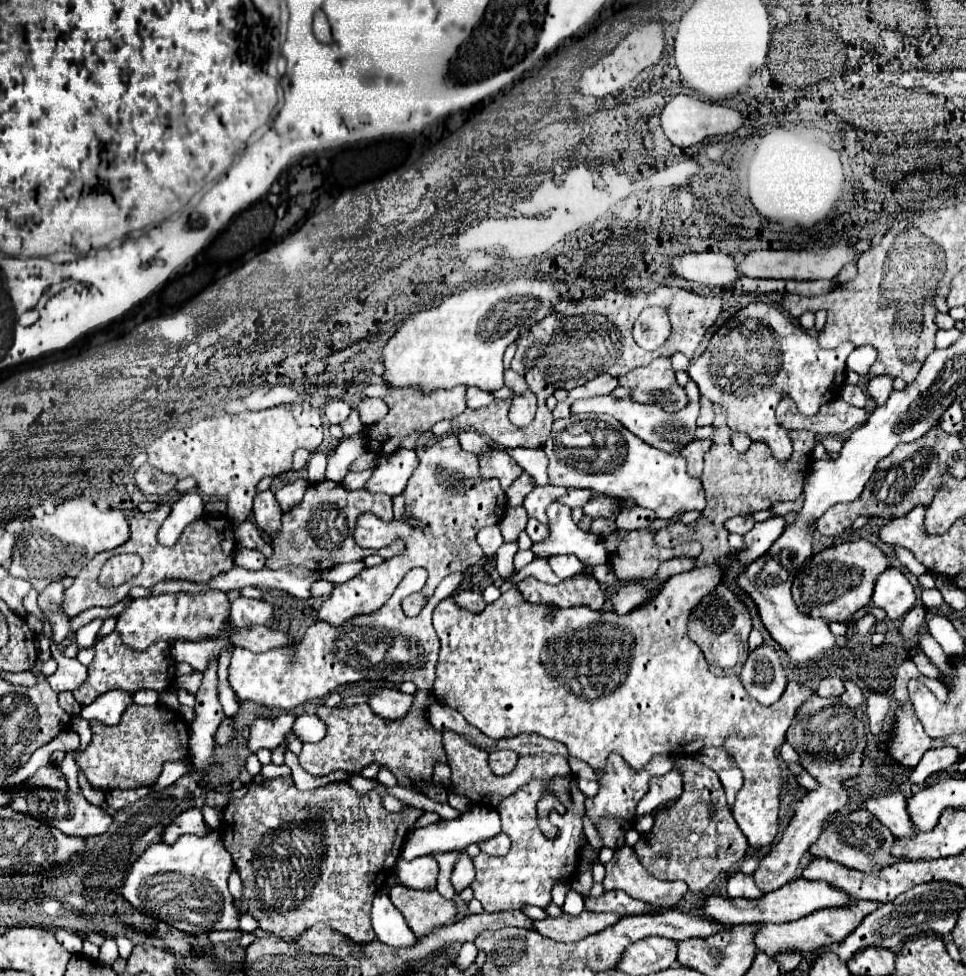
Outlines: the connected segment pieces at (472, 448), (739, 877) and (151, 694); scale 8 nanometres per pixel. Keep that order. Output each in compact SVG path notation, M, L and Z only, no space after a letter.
M459 432L457 437L461 448L476 456L479 456L480 454L484 455L490 450L493 450L493 446L491 446L483 436L479 436L477 432Z
M733 874L727 882L727 892L731 898L759 898L761 890L755 886L753 876L749 874Z
M143 689L134 693L133 699L135 704L154 705L158 702L158 693L150 689Z

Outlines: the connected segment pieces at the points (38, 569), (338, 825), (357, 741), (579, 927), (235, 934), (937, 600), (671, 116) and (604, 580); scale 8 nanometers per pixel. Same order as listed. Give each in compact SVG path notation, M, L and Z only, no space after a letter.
M65 500L55 508L53 514L29 518L23 524L23 532L17 536L17 546L13 548L9 574L31 582L40 593L51 580L61 580L67 576L75 578L95 554L113 550L125 540L129 540L129 522L121 510L101 512L91 500Z
M291 776L271 778L263 784L247 784L247 794L227 804L221 820L225 850L233 856L235 868L243 880L243 912L255 916L261 930L279 938L297 936L313 924L325 922L357 944L375 940L369 920L373 898L391 874L401 856L407 832L421 814L423 810L417 808L391 814L383 808L377 792L359 796L347 782L331 782L311 792L297 790Z
M417 690L413 710L403 720L387 720L369 708L369 704L355 704L351 708L329 708L319 706L315 716L319 716L325 726L327 734L317 744L303 744L299 762L301 766L313 776L327 776L331 772L343 770L347 774L359 774L369 764L381 764L389 772L395 774L397 784L419 794L425 794L425 782L431 782L433 766L437 762L447 764L447 754L441 742L441 730L433 728L425 718L425 706L433 702L435 696L431 692Z
M583 910L579 916L569 916L569 914L561 914L557 918L543 918L543 920L533 920L533 928L551 940L557 942L577 942L589 934L597 934L601 930L605 930L607 926L611 926L613 922L617 922L621 916L615 912L589 912Z
M213 931L209 933L211 942L226 942L239 939L243 935L241 931Z
M933 588L933 590L923 590L921 600L923 600L923 606L925 606L925 608L939 608L939 606L943 604L941 592L939 592L937 588Z
M683 94L671 98L665 104L665 108L659 114L659 120L661 120L661 128L663 128L665 136L679 148L687 148L691 144L697 144L707 136L731 134L743 124L743 116L737 110L709 104L709 102L701 102L699 98L691 98L691 96L683 96Z
M603 564L601 568L599 568L599 566L593 568L593 574L595 574L595 578L597 578L601 584L605 584L605 586L613 586L613 584L617 584L617 578L613 576L613 570L611 570L609 564Z

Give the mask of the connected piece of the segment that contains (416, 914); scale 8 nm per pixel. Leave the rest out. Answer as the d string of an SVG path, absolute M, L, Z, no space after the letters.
M399 884L391 890L391 902L405 916L409 928L417 934L417 938L429 934L437 926L453 922L457 916L453 900L443 898L437 890L419 892Z

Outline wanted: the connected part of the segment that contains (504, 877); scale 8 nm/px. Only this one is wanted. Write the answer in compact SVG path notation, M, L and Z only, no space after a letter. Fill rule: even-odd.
M565 776L551 780L549 784L543 782L529 782L521 786L515 794L505 798L497 808L503 824L503 832L511 838L511 848L505 856L487 856L479 854L473 864L477 876L471 884L475 898L483 904L485 912L501 912L501 910L519 910L523 904L533 904L545 908L551 902L551 888L557 882L573 880L577 872L577 846L583 838L583 816L585 816L585 796L577 786L575 776ZM543 794L553 794L559 800L569 800L569 812L565 812L563 828L553 840L547 840L541 830L537 828L535 806Z

